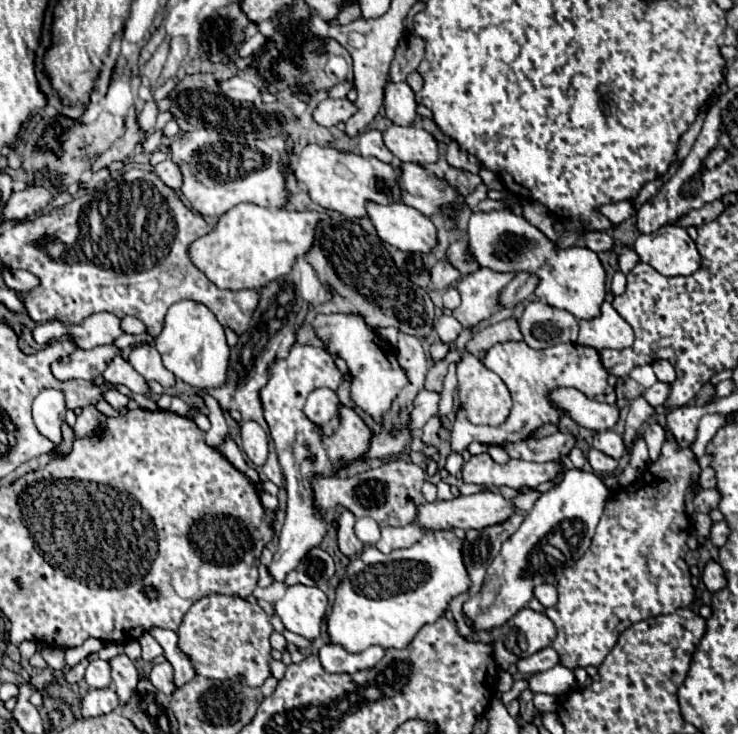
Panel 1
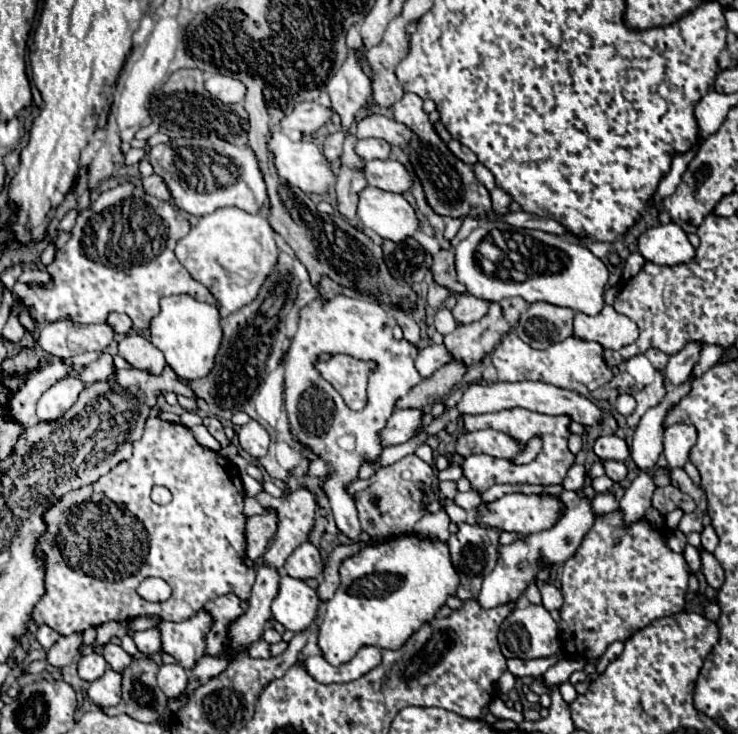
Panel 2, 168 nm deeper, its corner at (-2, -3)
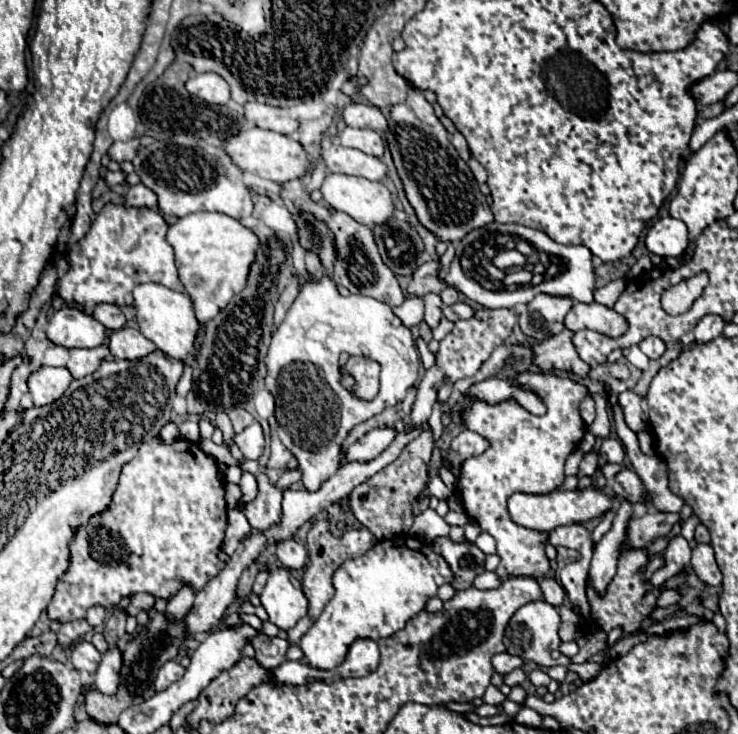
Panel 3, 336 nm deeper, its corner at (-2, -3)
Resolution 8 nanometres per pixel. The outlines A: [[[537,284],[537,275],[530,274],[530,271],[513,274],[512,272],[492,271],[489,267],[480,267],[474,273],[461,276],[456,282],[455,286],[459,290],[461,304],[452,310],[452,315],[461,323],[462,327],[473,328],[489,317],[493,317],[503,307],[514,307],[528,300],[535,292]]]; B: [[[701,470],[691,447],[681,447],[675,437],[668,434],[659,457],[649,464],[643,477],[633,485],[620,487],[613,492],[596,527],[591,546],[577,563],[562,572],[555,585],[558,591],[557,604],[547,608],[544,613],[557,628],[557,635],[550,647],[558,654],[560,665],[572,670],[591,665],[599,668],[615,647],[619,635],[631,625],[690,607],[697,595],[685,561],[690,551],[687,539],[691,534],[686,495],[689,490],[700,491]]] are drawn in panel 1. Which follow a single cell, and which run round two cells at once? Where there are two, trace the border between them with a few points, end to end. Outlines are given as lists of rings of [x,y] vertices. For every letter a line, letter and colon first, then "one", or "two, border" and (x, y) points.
A: two, border (515, 274), (499, 293), (499, 302), (502, 307)
B: one

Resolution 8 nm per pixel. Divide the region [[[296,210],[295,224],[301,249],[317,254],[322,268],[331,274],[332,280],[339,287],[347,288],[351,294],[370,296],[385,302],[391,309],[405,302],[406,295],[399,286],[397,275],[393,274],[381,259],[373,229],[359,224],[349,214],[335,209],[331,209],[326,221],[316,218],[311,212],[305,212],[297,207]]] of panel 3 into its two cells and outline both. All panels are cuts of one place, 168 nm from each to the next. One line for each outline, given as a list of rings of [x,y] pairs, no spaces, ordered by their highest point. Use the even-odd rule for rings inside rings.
[[[296,207],[297,236],[301,249],[317,254],[322,268],[328,274],[333,273],[334,264],[338,258],[335,249],[335,238],[326,221],[316,218],[311,212],[305,212]]]
[[[331,209],[326,223],[334,234],[335,249],[338,250],[338,258],[331,274],[332,280],[339,287],[347,288],[351,294],[370,296],[380,302],[385,302],[391,309],[401,306],[405,302],[406,295],[399,286],[397,275],[393,274],[381,259],[373,229],[359,224],[349,214],[335,209]]]

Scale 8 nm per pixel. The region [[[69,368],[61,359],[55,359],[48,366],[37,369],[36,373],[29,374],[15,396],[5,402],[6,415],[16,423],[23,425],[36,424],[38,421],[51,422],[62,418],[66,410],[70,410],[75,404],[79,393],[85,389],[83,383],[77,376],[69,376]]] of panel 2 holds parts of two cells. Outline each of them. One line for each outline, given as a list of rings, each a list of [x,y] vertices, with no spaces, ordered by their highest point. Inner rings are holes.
[[[55,359],[48,366],[37,369],[36,373],[29,374],[15,396],[5,402],[6,415],[16,423],[36,424],[36,405],[39,397],[55,385],[55,382],[66,378],[69,368],[61,359]]]
[[[77,376],[61,378],[55,385],[39,397],[36,405],[36,416],[38,421],[51,422],[62,418],[66,410],[70,410],[75,404],[79,393],[85,389],[83,383]]]

